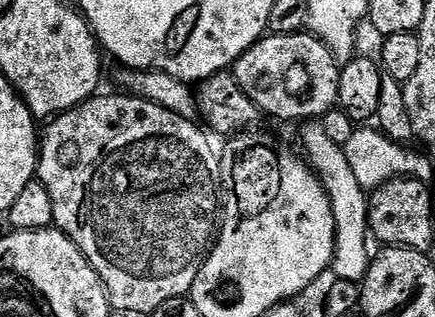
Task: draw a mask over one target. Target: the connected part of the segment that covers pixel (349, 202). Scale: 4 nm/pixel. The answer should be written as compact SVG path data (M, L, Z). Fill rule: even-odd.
M306 121L301 124L301 127L303 141L310 143L308 155L312 159L310 160L312 170L321 181L327 197L330 198L332 213L335 217L335 251L332 270L339 280L361 284L366 276L366 270L370 268L372 258L371 240L368 238L370 200L367 188L362 188L362 183L358 180L349 157L346 156L347 148L336 145L336 141L331 141L328 133L324 133L324 125L320 121Z

